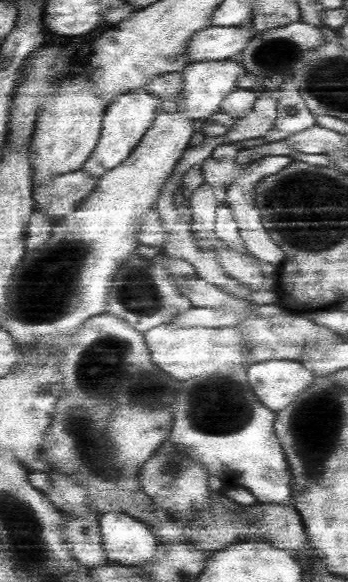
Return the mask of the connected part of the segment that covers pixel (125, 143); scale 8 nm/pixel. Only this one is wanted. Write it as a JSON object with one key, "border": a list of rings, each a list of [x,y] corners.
{"border":[[[144,88],[133,89],[117,97],[104,113],[99,143],[82,169],[101,176],[107,173],[107,170],[121,165],[139,145],[147,130],[153,127],[161,114],[161,107],[163,107],[163,98]]]}

